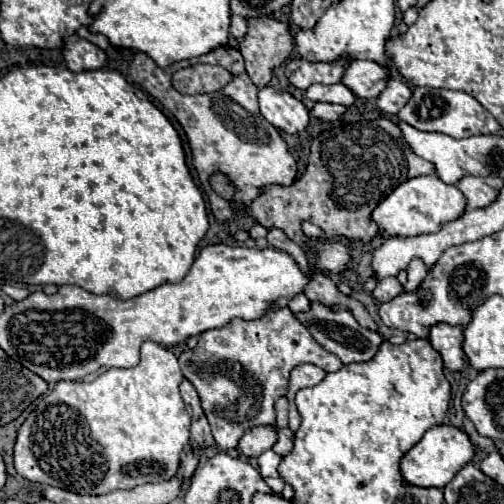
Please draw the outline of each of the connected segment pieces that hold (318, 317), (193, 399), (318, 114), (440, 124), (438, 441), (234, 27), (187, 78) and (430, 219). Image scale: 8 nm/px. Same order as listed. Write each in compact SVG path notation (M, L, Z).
M311 302L311 308L307 312L297 312L295 314L297 320L301 320L301 324L305 324L305 328L311 332L311 336L327 350L333 352L335 356L339 356L339 360L343 364L351 364L351 362L367 362L375 356L377 348L383 342L383 336L375 330L363 328L355 316L349 310L333 310L321 302Z
M183 378L179 390L181 390L183 402L185 402L185 406L187 406L189 414L191 414L191 418L193 418L193 420L199 418L199 414L201 414L201 402L199 402L199 396L197 396L197 390L193 388L193 384L191 384L187 378Z
M317 102L311 110L311 114L319 120L337 120L345 112L345 106L341 104L327 104L327 102Z
M415 88L411 100L399 110L399 120L415 126L423 132L441 132L453 138L469 138L475 134L493 134L501 132L501 124L493 118L489 110L485 110L477 98L461 90L447 88Z
M439 424L439 426L429 428L425 436L419 440L419 444L415 444L403 456L401 472L403 472L405 482L413 486L445 488L455 478L455 474L473 460L473 456L475 456L475 446L463 428L457 428L451 424Z
M231 16L231 34L237 38L237 40L241 40L243 36L245 36L245 32L247 32L247 20L243 18L243 16Z
M195 64L181 68L173 74L173 88L177 88L177 92L181 94L217 92L229 80L233 80L233 74L227 68L211 64Z
M417 176L407 182L403 182L399 188L395 188L375 210L373 220L383 228L389 236L419 236L419 234L431 234L439 230L441 226L461 218L465 214L465 194L451 184L445 184L439 176Z

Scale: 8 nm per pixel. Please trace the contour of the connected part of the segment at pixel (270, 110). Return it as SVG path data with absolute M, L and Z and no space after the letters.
M265 86L259 90L259 108L267 122L287 134L297 134L309 124L309 110L291 92Z

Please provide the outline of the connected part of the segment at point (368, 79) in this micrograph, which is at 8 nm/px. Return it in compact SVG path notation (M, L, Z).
M353 60L341 82L353 90L357 98L379 96L389 80L391 70L373 60Z

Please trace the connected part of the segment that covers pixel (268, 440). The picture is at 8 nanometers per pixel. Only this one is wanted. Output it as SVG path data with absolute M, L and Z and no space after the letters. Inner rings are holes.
M257 426L243 434L239 440L237 450L247 458L257 458L261 452L269 450L277 442L277 428L275 426Z

